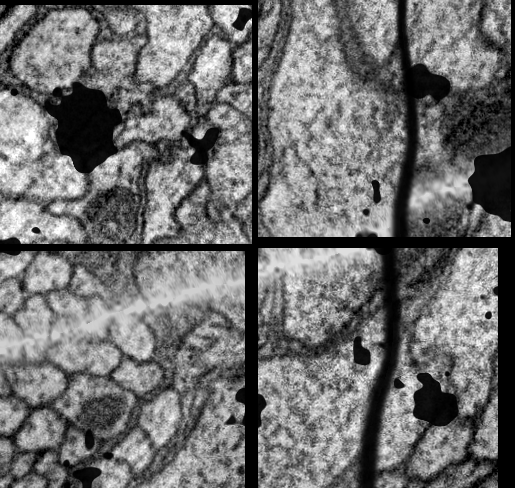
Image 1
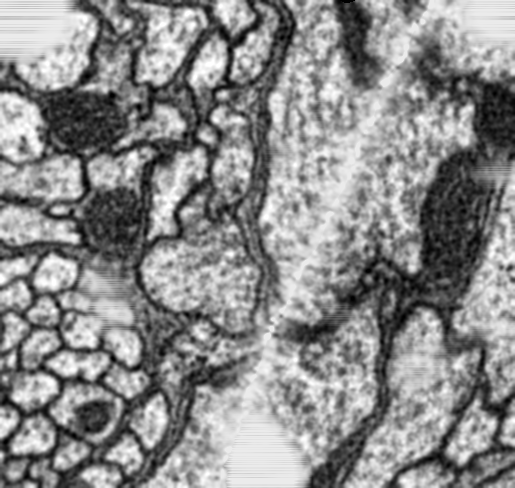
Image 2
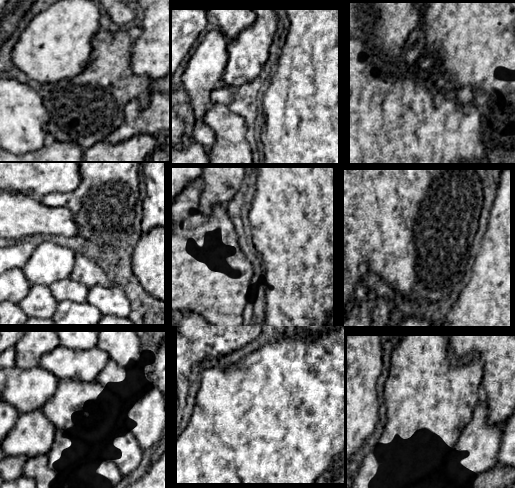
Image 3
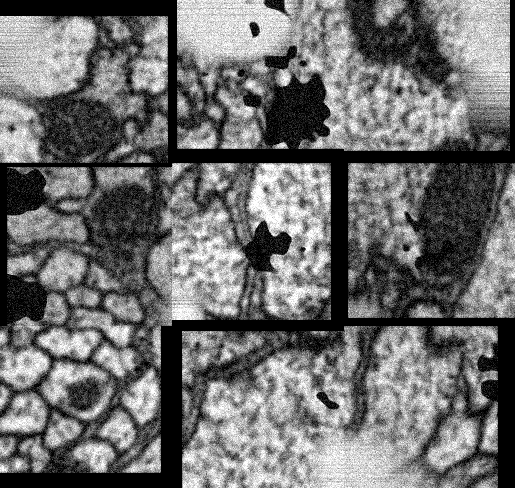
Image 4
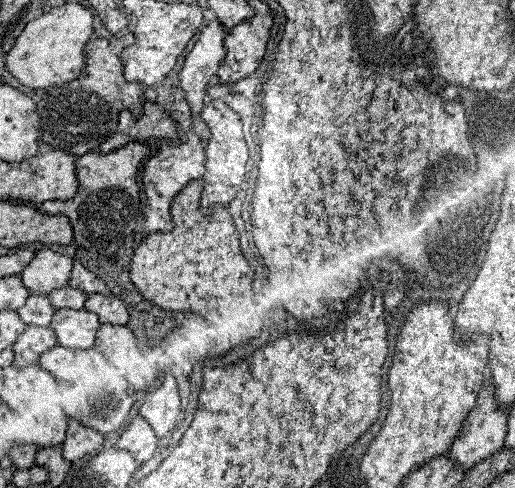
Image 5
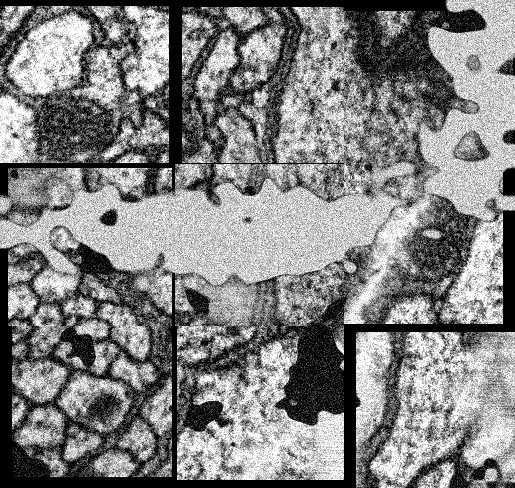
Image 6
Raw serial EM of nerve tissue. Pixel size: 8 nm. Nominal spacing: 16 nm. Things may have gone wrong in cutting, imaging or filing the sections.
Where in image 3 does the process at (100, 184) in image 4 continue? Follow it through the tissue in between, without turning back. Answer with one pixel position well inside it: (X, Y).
(105, 205)

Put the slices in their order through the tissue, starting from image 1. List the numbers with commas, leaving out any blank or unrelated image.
1, 2, 3, 4, 5, 6

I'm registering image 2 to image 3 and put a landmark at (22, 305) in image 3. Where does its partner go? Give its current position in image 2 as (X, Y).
(27, 316)

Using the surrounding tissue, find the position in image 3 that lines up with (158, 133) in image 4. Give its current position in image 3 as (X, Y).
(159, 116)

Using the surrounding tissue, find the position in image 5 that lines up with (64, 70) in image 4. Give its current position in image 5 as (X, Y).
(60, 60)

